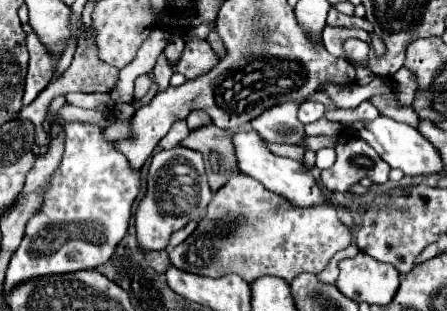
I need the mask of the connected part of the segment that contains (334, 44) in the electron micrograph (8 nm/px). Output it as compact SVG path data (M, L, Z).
M324 27L324 33L322 33L322 41L324 41L324 47L334 55L334 57L342 57L347 60L347 54L344 53L344 47L342 47L342 41L344 39L364 39L368 44L371 44L371 38L366 31L362 29L338 29L338 27Z

